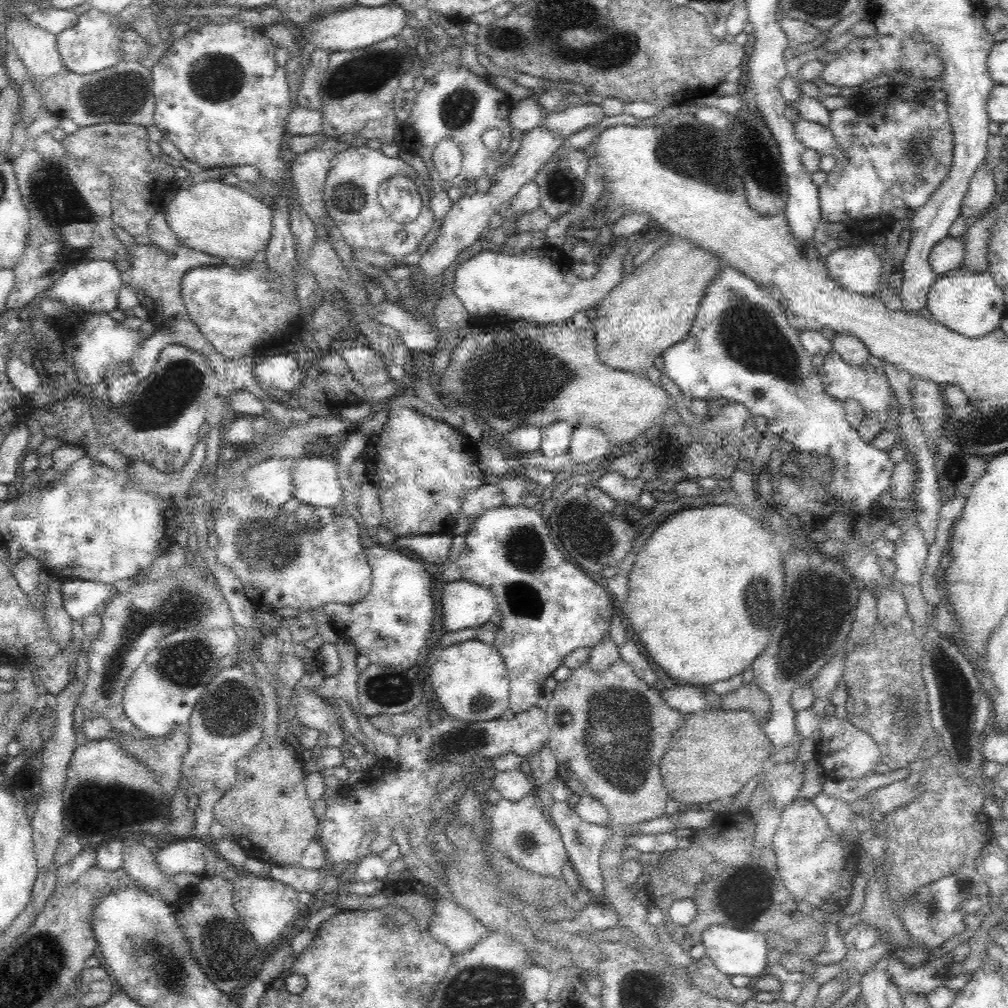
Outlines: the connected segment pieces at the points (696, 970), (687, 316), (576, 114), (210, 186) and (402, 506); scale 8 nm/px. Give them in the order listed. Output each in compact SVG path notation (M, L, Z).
M706 955L700 960L690 962L684 968L680 966L680 969L684 969L684 973L688 975L691 986L698 988L703 994L708 994L708 997L742 1005L754 998L755 991L752 988L733 986L730 977L718 971L712 959Z
M674 237L664 246L657 247L655 253L644 263L636 266L634 272L624 275L617 284L595 306L598 317L593 322L596 333L596 351L600 361L616 370L646 377L648 368L654 366L654 358L662 356L671 346L682 342L700 308L707 285L720 272L718 255L694 244L688 239Z
M583 103L571 105L564 111L552 110L544 114L542 124L550 129L554 135L566 139L570 134L576 134L584 130L586 126L592 126L605 117L602 106Z
M206 180L193 183L189 188L179 189L168 202L167 217L169 227L178 240L192 250L219 256L220 258L239 258L250 261L259 253L264 253L269 244L272 230L272 207L266 206L258 198L244 192L240 186L228 186L221 180Z
M389 405L387 410L388 422L379 434L368 436L363 457L367 480L376 488L383 510L380 525L395 536L449 534L462 512L466 493L482 484L485 472L478 465L478 445L460 428L448 425L441 418L433 419L409 406Z

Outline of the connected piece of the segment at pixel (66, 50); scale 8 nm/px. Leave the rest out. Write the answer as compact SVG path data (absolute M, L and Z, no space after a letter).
M95 8L82 10L78 22L57 35L57 48L64 67L76 74L91 74L111 68L122 61L122 44L125 29L118 20L118 14L100 12Z

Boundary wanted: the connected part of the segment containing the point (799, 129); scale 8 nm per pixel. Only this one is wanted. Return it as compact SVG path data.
M800 118L794 122L794 133L804 148L812 148L822 156L834 154L837 142L827 126Z

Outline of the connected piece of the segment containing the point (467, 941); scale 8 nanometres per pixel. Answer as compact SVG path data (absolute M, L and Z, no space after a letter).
M442 894L434 910L428 931L453 954L470 951L482 941L489 930L456 901L450 901Z

